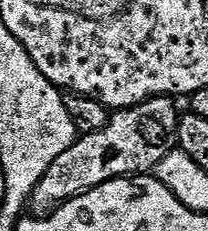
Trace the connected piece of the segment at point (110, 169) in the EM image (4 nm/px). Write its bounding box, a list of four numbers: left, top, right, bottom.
[30,96,182,210]

